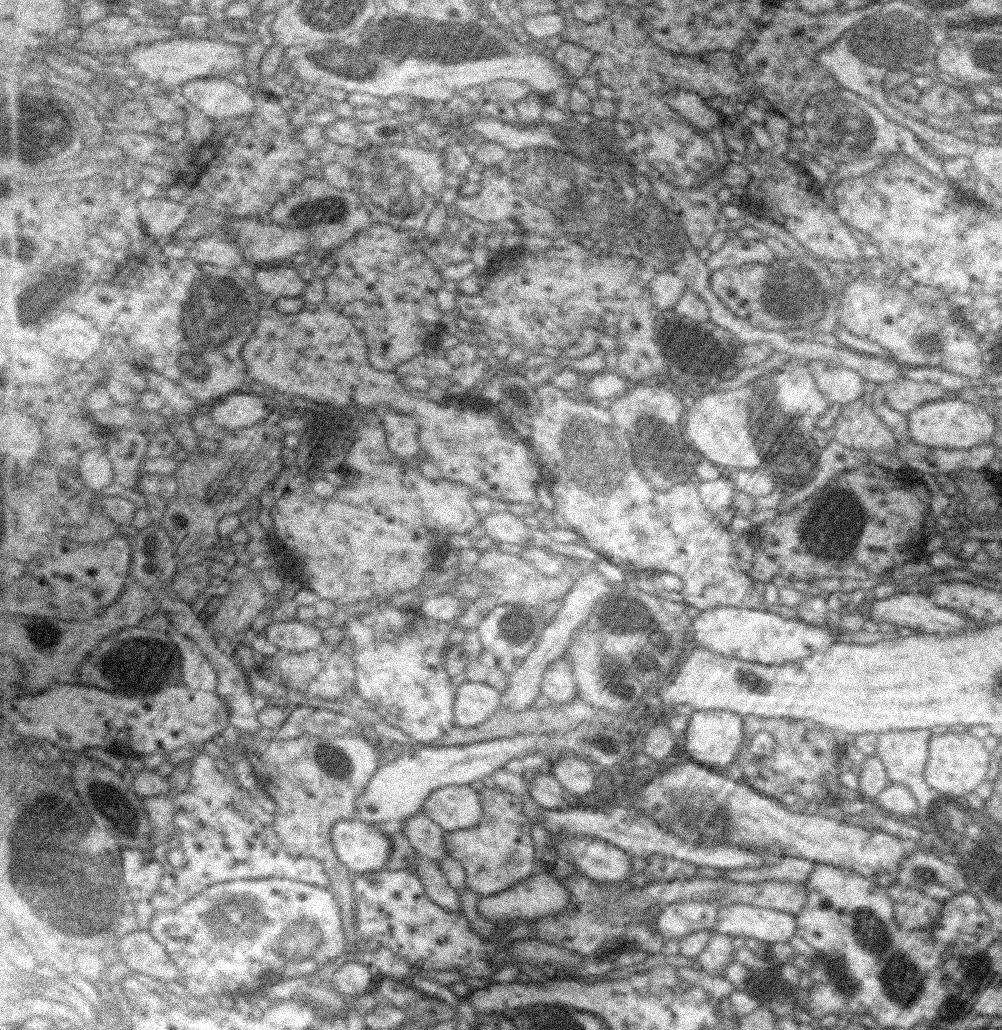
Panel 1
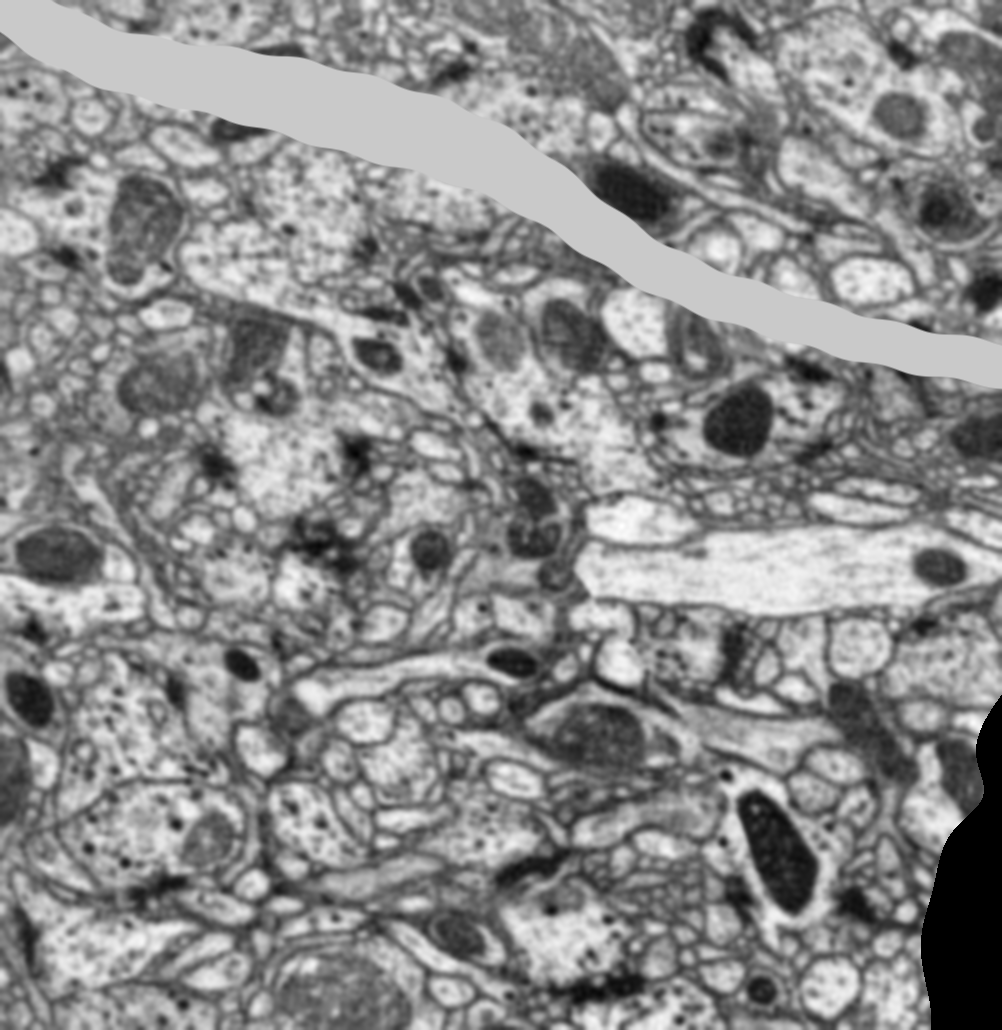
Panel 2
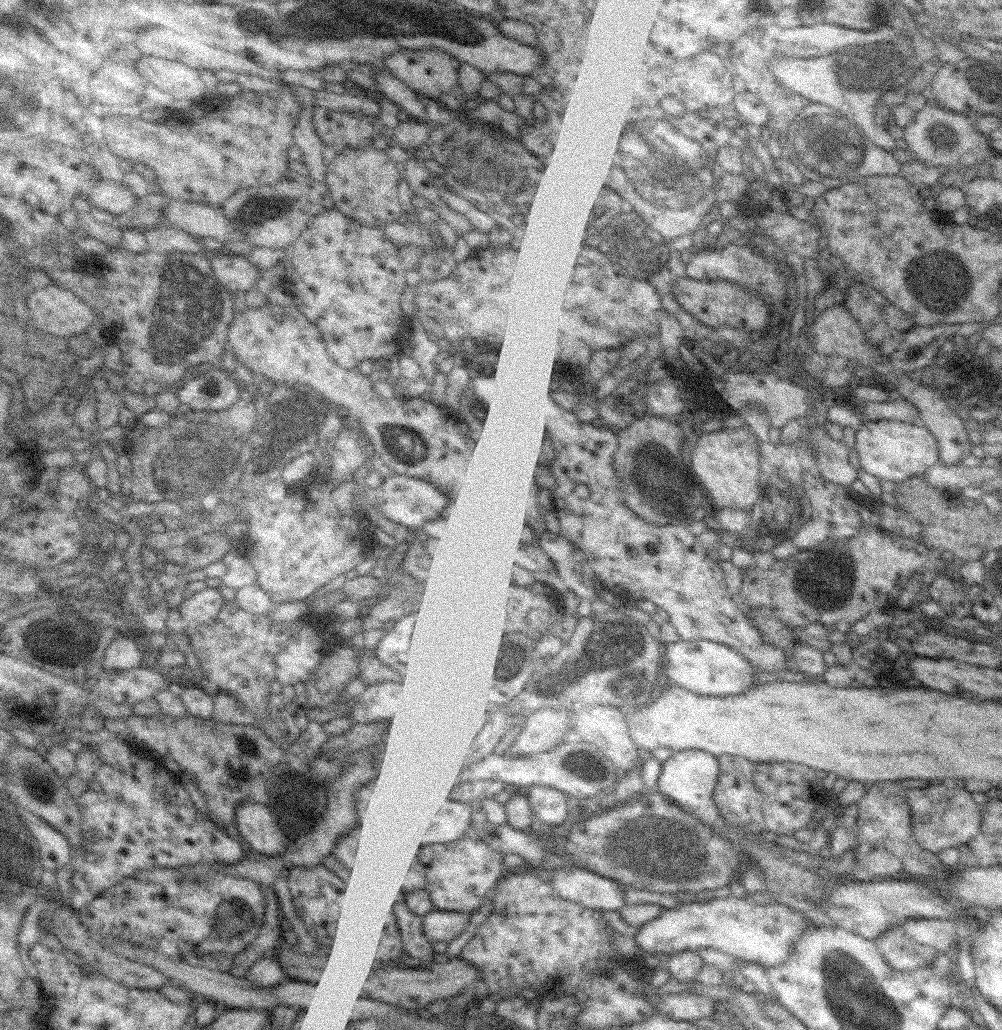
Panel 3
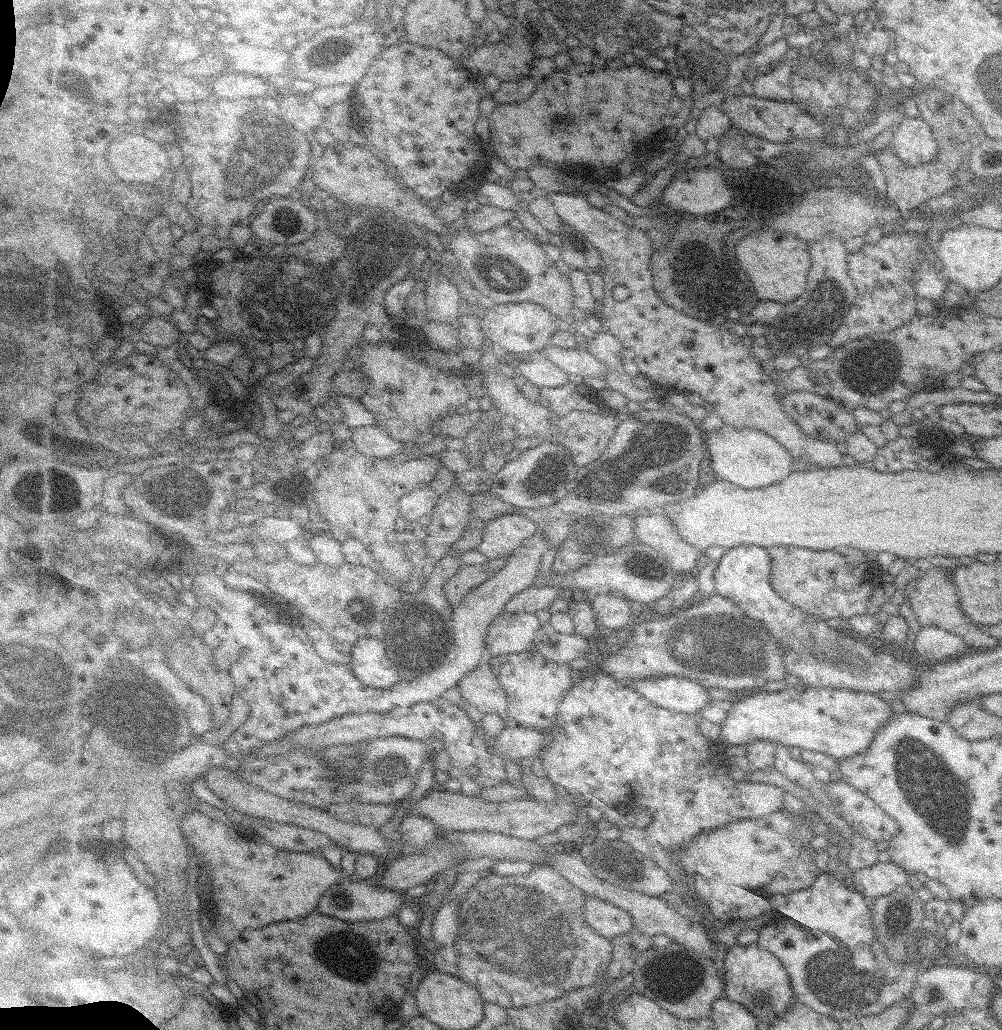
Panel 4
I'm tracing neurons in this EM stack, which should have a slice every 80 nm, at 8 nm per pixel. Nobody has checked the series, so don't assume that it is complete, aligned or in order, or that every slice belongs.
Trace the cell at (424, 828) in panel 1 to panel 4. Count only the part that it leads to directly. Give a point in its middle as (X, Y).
(483, 689)

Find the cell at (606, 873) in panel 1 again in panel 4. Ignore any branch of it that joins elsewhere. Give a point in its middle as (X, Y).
(683, 695)

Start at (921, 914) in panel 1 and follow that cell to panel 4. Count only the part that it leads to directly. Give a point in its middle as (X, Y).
(970, 721)

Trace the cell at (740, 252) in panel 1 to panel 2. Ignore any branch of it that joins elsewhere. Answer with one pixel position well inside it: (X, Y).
(668, 97)

